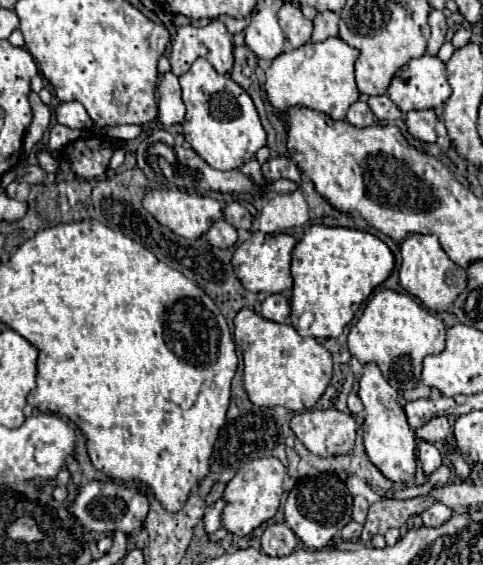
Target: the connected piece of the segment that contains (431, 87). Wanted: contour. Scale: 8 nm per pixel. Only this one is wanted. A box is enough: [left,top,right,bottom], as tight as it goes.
[387,56,451,112]

